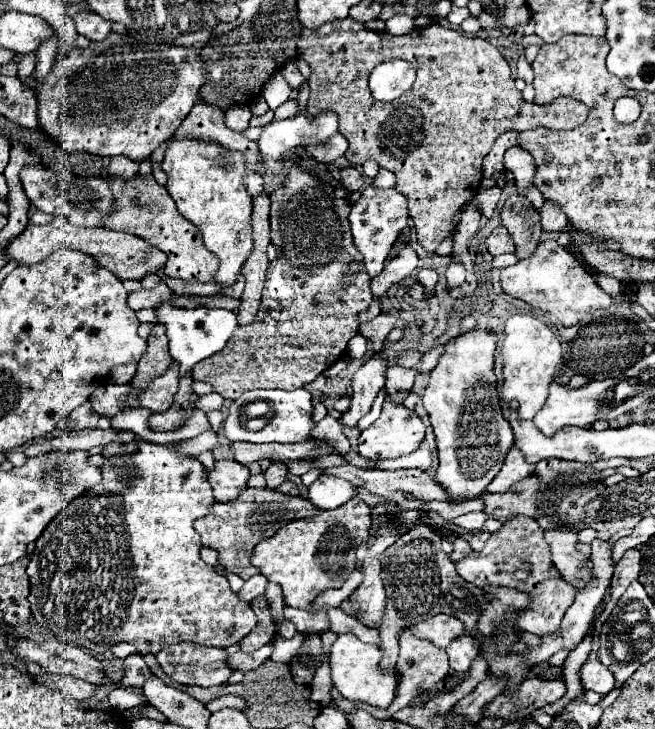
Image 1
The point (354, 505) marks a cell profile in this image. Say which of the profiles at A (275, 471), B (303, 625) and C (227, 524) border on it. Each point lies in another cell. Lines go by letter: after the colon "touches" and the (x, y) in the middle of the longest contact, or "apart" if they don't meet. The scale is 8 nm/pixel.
A: apart
B: touches (299, 608)
C: touches (274, 534)

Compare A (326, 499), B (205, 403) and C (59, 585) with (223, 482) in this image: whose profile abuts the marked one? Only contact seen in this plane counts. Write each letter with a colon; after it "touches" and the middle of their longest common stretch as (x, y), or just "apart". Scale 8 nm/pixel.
A: apart
B: apart
C: touches (211, 488)

